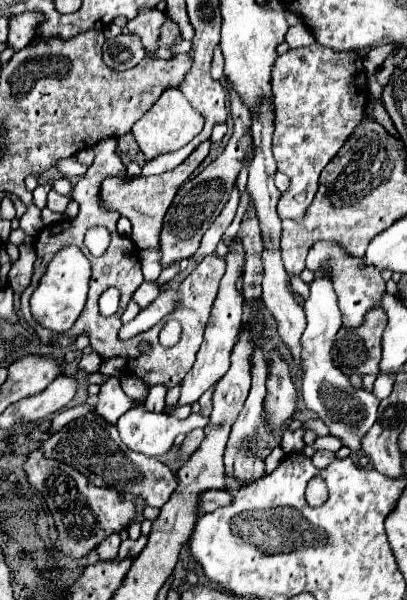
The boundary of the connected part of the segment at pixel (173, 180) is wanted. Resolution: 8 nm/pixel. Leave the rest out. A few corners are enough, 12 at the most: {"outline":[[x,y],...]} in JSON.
{"outline":[[211,141],[173,171],[103,181],[109,209],[133,223],[133,243],[153,249],[163,217]]}

